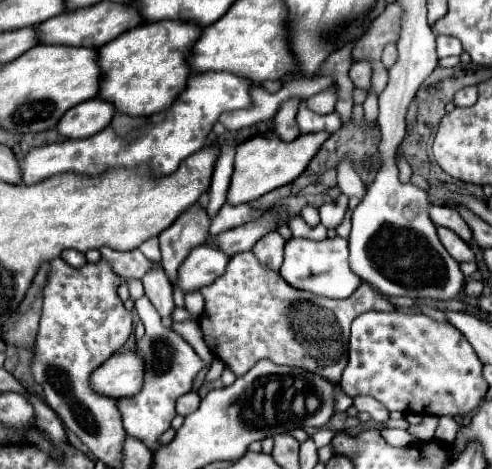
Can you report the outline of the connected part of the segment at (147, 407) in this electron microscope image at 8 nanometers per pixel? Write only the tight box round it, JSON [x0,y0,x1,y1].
[115,297,205,451]

